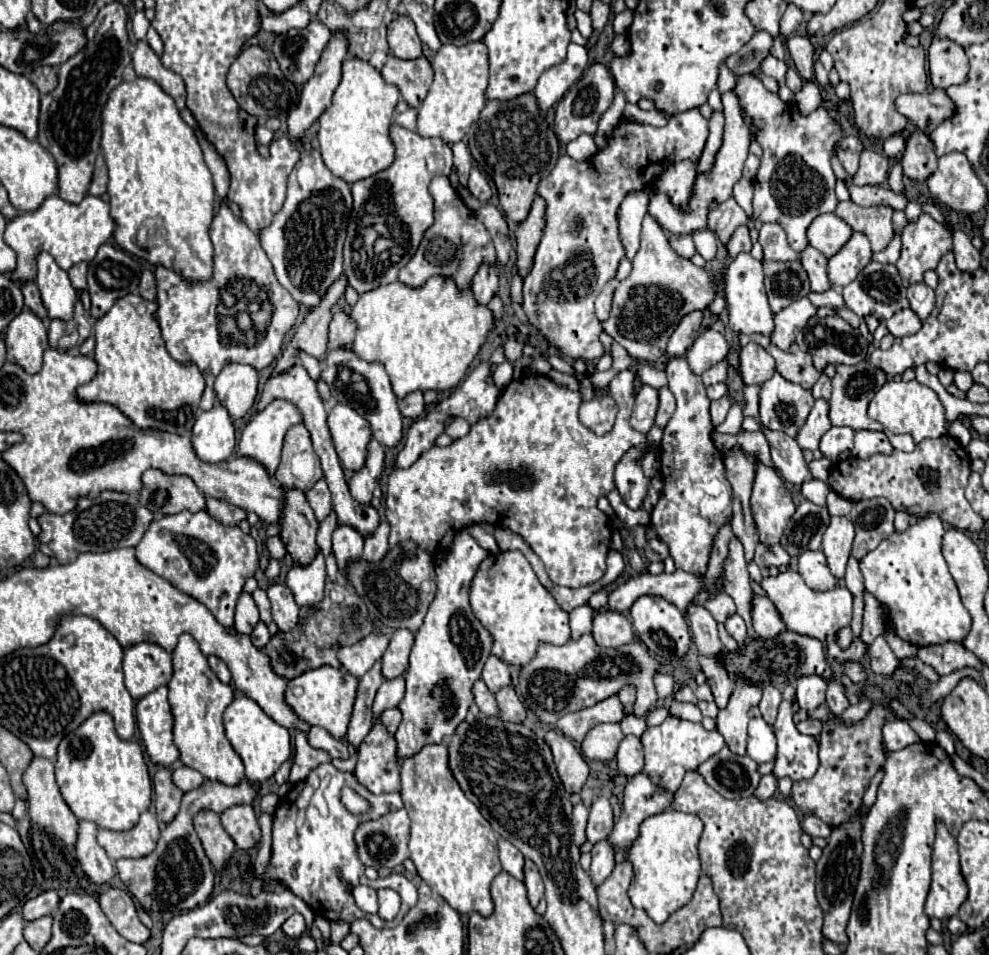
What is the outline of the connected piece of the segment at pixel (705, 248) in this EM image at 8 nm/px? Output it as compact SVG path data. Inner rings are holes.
M702 229L700 235L694 233L694 243L700 243L700 255L704 257L704 261L712 261L716 257L716 235L710 229Z

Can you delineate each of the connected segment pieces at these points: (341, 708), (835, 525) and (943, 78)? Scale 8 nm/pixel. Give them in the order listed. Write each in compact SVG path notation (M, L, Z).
M318 667L292 679L286 687L284 697L286 697L286 705L296 713L300 721L308 725L320 725L330 735L334 735L334 739L344 739L352 715L356 687L358 687L358 679L348 671L334 669L334 667Z
M832 517L822 539L822 551L834 577L844 577L846 561L854 541L854 523L848 517Z
M934 39L928 49L928 71L932 85L947 89L966 82L968 57L964 49L948 39Z

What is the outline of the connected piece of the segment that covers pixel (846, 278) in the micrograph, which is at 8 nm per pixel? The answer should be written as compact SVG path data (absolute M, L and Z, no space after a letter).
M854 233L850 241L828 259L828 279L834 287L846 287L870 263L870 241L862 233Z

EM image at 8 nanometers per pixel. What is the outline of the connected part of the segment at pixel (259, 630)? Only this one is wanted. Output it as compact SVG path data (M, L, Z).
M258 621L258 625L254 627L254 631L252 631L252 643L260 649L260 647L264 647L266 643L268 643L268 639L270 639L270 633L268 633L268 629L266 629L266 623L264 621Z

